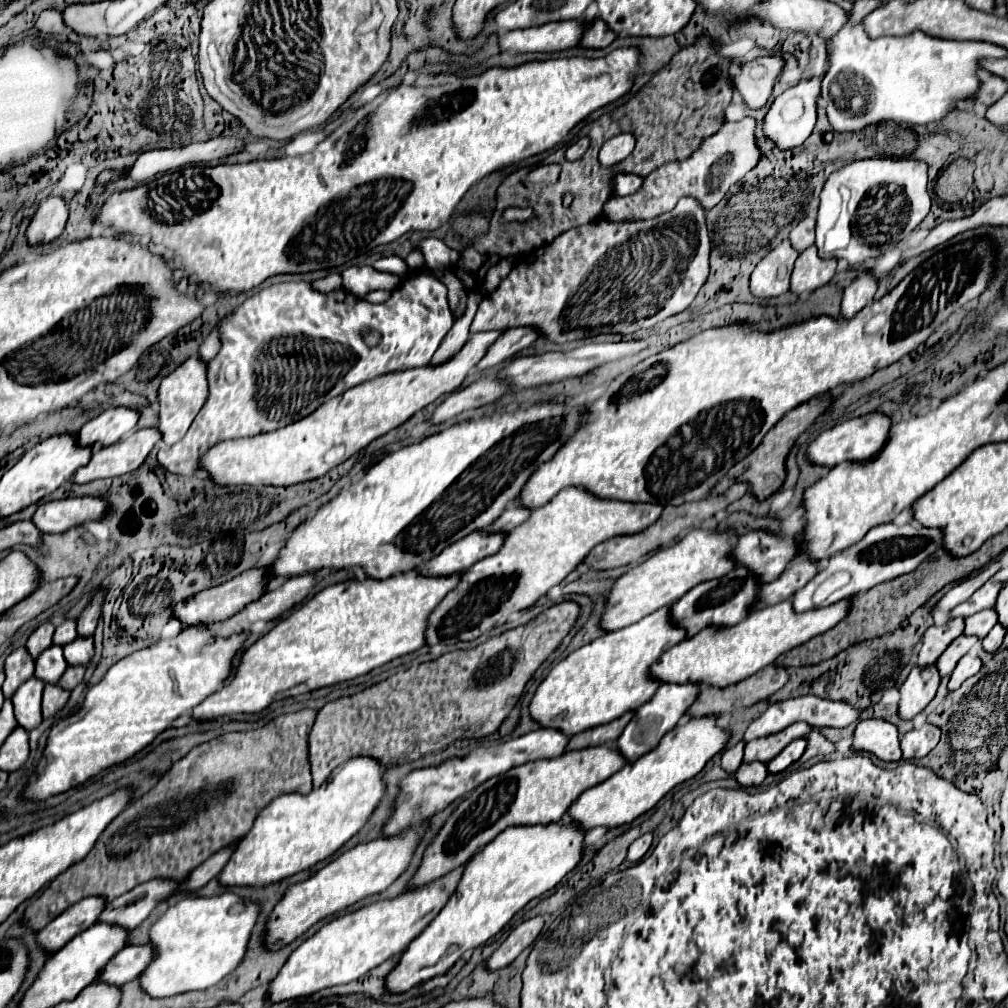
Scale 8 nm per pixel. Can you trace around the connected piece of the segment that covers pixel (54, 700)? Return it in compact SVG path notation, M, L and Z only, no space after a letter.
M47 684L43 690L43 718L55 716L69 700L69 690L63 690L55 684Z

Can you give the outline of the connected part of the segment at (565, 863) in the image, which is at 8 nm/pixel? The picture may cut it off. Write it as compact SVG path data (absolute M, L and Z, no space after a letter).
M573 820L503 830L469 860L457 892L423 934L407 946L395 970L387 976L387 988L405 992L447 972L465 950L473 950L493 938L531 898L557 886L581 862L583 852L585 832Z

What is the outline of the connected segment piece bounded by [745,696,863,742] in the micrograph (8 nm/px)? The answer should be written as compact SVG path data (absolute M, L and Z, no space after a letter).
M799 696L799 698L791 698L785 702L775 702L767 708L765 714L761 714L757 720L751 722L751 726L745 732L745 742L755 740L755 738L763 738L775 732L781 732L783 728L795 724L795 722L807 722L813 728L825 728L825 726L833 726L833 728L845 728L853 722L859 720L861 716L861 708L851 706L849 702L843 700L827 700L827 698L819 698L819 696Z

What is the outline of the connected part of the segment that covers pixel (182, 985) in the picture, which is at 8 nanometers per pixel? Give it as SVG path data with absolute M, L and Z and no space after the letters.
M227 890L217 896L187 896L169 906L151 928L157 956L141 974L143 990L153 998L163 998L189 990L205 990L231 974L245 960L251 932L261 912L257 902L247 904L243 912L235 912L233 906L239 902L243 902L241 896Z

